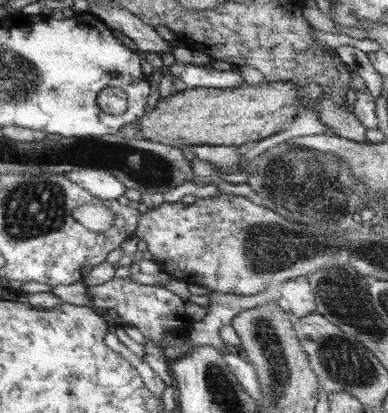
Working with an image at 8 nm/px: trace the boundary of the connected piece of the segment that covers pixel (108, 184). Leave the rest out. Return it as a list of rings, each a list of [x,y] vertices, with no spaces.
[[[81,167],[68,172],[73,182],[81,184],[102,200],[116,200],[127,193],[127,186],[117,179],[111,171],[98,167]]]

